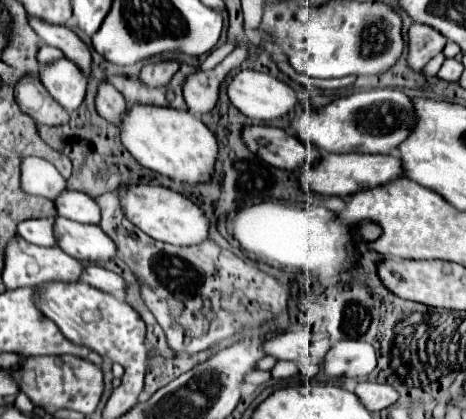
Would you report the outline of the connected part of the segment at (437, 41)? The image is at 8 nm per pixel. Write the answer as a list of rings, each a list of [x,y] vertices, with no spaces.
[[[412,25],[408,29],[408,55],[406,63],[412,71],[420,71],[434,55],[438,55],[446,45],[446,39],[432,31],[432,27],[424,25]]]

